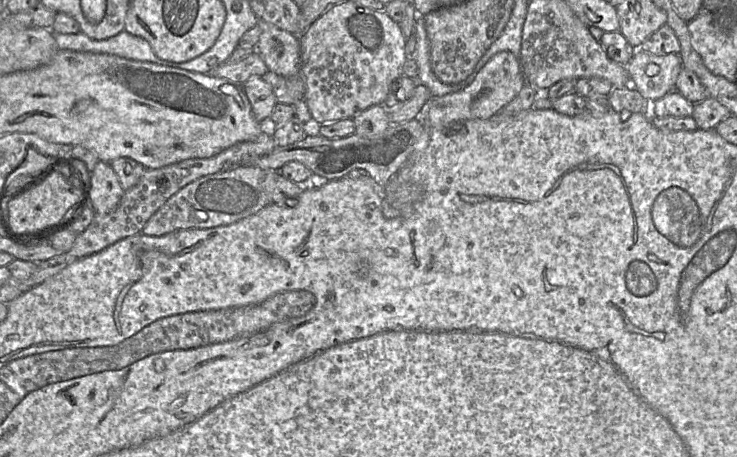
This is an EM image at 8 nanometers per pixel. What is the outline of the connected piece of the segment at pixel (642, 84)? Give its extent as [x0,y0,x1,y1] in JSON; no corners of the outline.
[626,49,683,102]

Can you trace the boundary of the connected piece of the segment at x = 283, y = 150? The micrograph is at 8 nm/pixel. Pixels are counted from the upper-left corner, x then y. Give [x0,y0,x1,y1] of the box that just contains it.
[248,120,428,184]

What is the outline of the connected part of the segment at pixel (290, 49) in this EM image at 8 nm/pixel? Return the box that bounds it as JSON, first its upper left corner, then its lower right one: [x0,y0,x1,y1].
[257,19,300,77]

